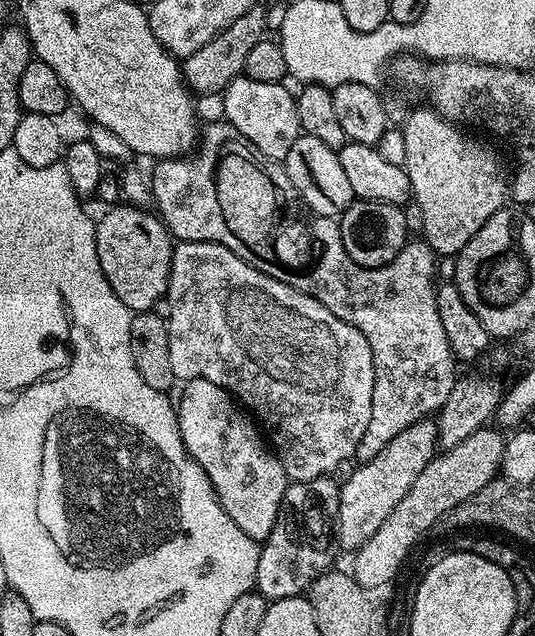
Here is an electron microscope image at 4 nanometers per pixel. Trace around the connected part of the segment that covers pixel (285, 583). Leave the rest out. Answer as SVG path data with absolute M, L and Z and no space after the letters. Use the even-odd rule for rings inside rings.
M332 475L320 476L319 478L311 478L310 480L294 480L285 487L283 494L283 502L281 503L281 513L277 515L275 526L271 530L271 534L261 544L261 553L259 554L259 570L257 571L256 591L262 592L266 600L272 602L274 600L282 600L283 598L291 598L308 593L309 588L315 582L315 578L319 578L324 572L330 571L329 564L329 543L332 545L335 540L335 525L337 522L337 511L339 510L339 502L341 501L341 490L338 481L333 481Z

